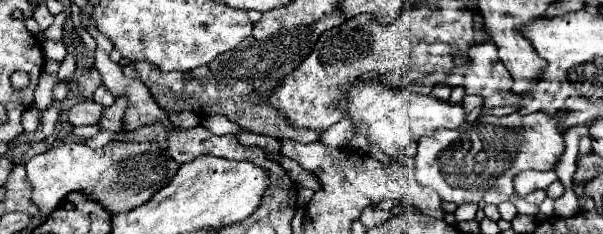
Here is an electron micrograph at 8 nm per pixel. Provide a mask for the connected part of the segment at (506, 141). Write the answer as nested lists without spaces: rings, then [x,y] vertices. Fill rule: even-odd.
[[[535,112],[527,116],[511,114],[501,120],[501,126],[477,120],[465,122],[457,130],[439,128],[431,136],[419,140],[417,182],[431,186],[443,200],[455,204],[471,200],[471,190],[485,192],[487,188],[495,188],[503,194],[511,194],[515,174],[523,170],[553,170],[563,154],[565,146],[557,130],[557,120],[559,116],[549,118],[545,112]]]

